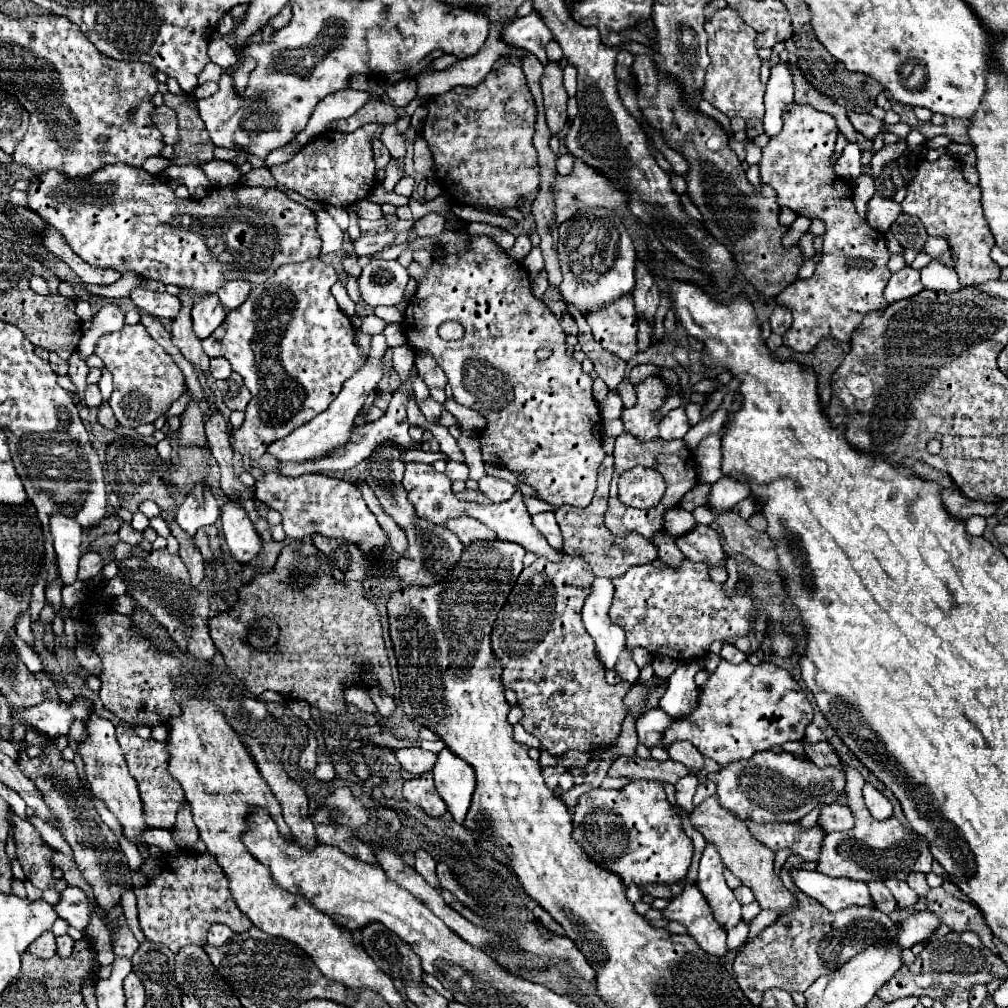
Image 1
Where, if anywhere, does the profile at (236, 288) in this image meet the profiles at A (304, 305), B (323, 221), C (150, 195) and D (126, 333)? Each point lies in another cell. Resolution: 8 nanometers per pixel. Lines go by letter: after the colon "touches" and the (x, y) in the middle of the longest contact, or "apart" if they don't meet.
A: touches (242, 302)
B: apart
C: touches (235, 279)
D: apart

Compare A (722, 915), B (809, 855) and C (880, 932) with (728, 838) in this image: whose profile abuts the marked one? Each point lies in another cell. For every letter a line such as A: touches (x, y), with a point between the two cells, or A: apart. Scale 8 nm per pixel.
A: touches (717, 852)
B: touches (757, 839)
C: touches (791, 892)

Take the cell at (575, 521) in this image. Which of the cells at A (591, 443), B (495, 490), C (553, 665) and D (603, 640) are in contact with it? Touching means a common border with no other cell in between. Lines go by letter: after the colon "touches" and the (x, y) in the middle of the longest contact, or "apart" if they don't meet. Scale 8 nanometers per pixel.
A: touches (594, 492)
B: apart
C: touches (585, 561)
D: touches (604, 576)

